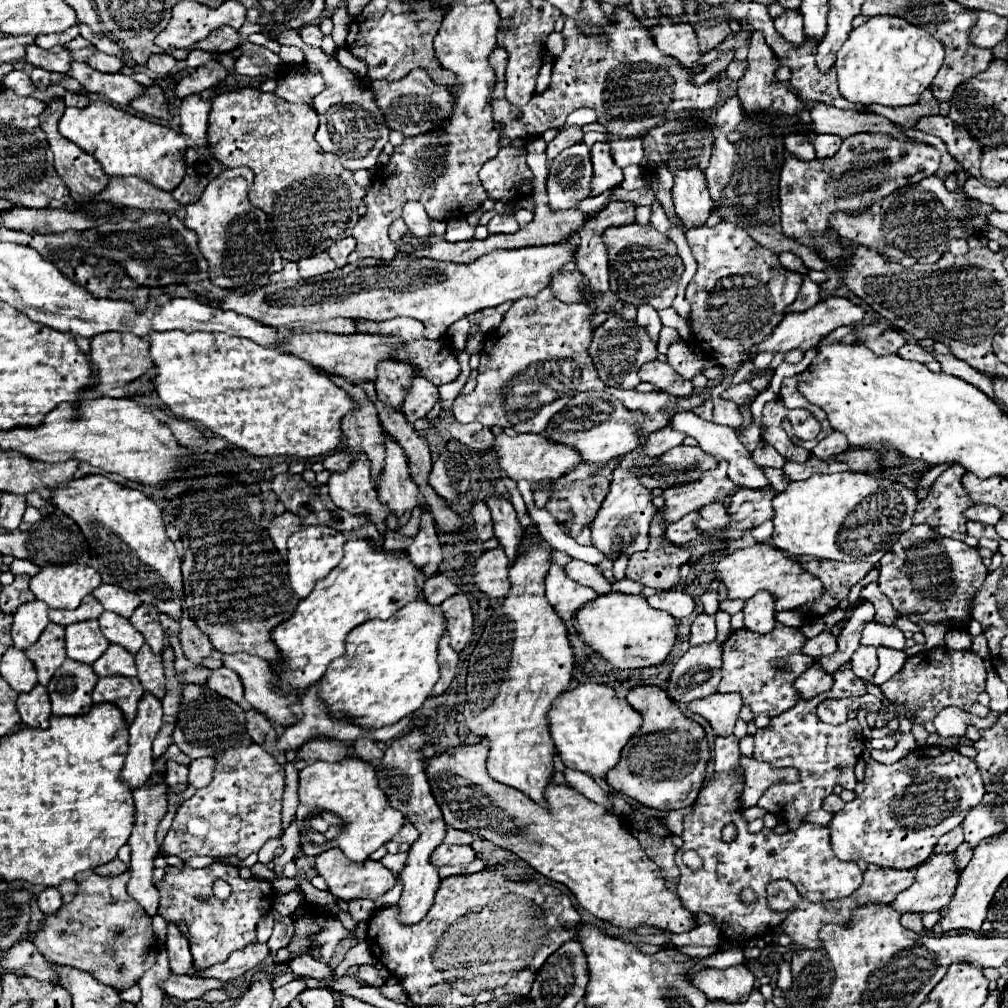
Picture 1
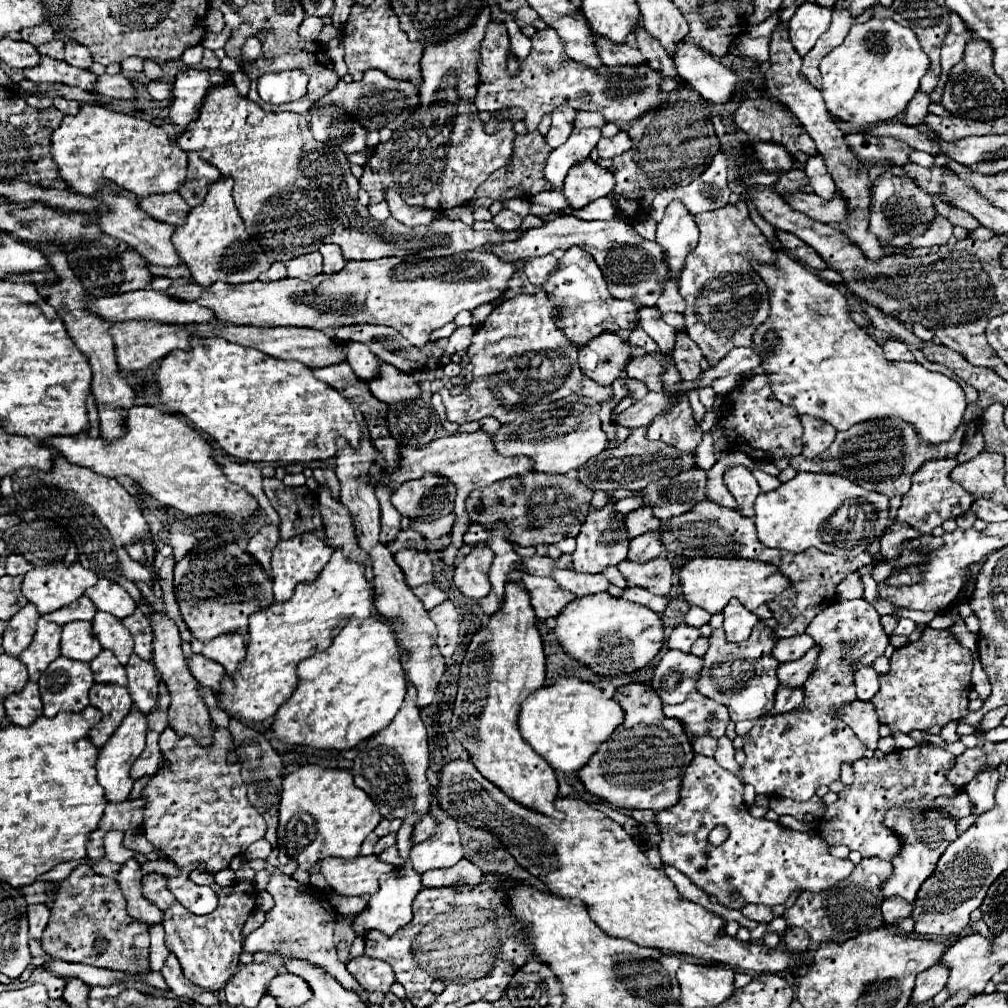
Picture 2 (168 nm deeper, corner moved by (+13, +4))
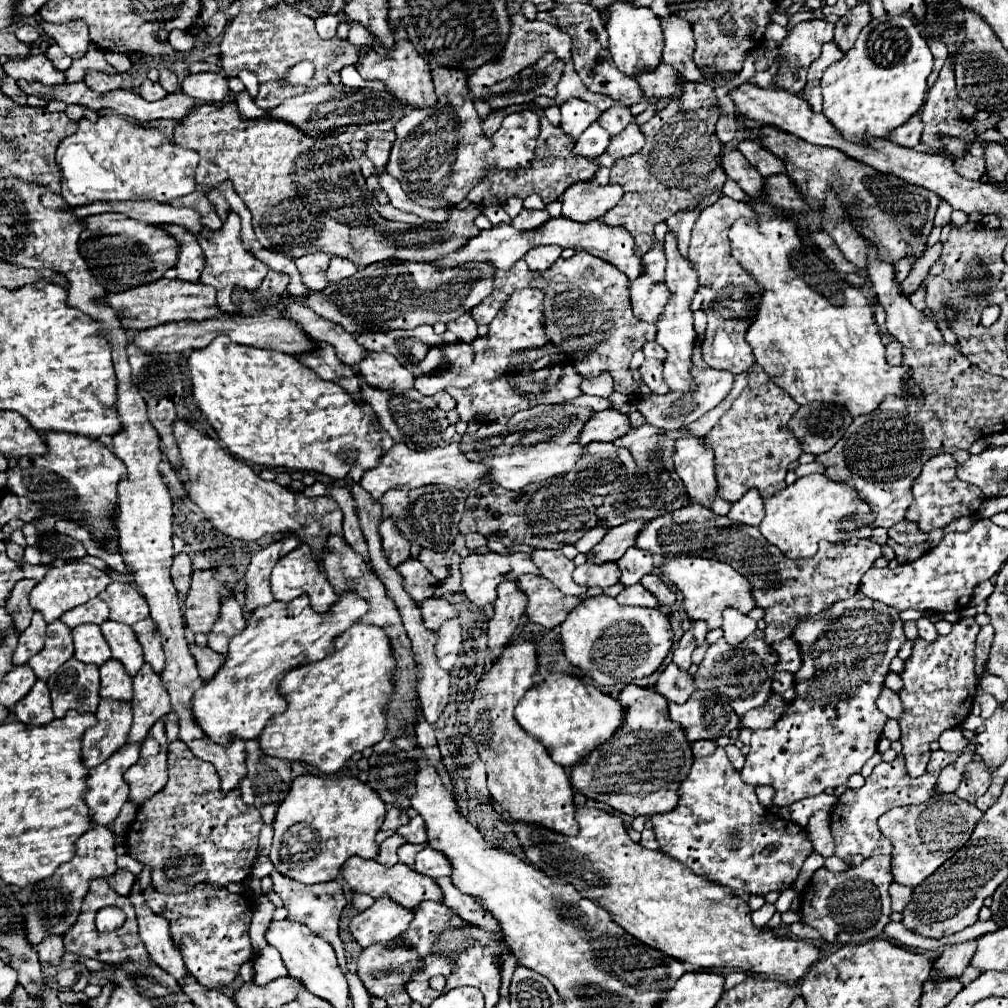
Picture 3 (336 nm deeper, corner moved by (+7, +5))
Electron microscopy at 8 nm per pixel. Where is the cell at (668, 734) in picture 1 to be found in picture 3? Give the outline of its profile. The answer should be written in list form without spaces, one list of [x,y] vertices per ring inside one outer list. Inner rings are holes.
[[[627,685],[619,693],[619,703],[625,707],[625,719],[619,727],[621,735],[645,731],[647,737],[643,737],[635,745],[619,747],[619,731],[615,731],[609,741],[601,743],[573,767],[571,783],[585,797],[607,803],[609,807],[633,817],[667,813],[679,803],[677,789],[689,775],[689,769],[693,765],[693,753],[691,743],[687,741],[687,733],[679,723],[673,723],[669,719],[667,699],[653,687]]]

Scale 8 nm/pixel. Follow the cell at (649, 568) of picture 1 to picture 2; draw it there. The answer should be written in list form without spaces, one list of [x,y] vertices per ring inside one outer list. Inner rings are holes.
[[[653,558],[645,564],[623,560],[617,568],[621,570],[629,586],[641,586],[657,596],[669,596],[671,580],[673,580],[673,568],[669,560]]]

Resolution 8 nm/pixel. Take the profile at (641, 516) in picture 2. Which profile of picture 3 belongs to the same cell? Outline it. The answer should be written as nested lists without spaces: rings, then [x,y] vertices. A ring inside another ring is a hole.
[[[637,519],[637,521],[627,521],[627,523],[623,523],[623,525],[611,527],[611,529],[607,531],[607,535],[603,537],[603,541],[597,543],[587,557],[593,557],[593,559],[599,561],[599,563],[603,563],[603,561],[607,561],[607,559],[611,559],[611,561],[621,559],[623,553],[635,543],[637,535],[641,533],[641,529],[643,529],[645,525],[647,525],[647,521]]]

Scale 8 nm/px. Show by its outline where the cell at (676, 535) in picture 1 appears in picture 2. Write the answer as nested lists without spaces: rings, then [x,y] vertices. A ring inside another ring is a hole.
[[[651,532],[651,534],[643,534],[635,540],[629,542],[629,560],[635,560],[635,562],[645,562],[645,560],[651,560],[651,558],[657,558],[663,550],[663,544],[659,544],[659,532]]]

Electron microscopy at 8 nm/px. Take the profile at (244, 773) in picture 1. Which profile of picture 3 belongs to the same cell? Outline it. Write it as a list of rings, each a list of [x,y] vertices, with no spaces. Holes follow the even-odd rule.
[[[183,741],[169,743],[169,781],[167,785],[149,797],[137,811],[137,817],[127,835],[127,853],[139,859],[143,865],[151,865],[153,887],[163,893],[183,893],[195,883],[207,881],[217,887],[225,887],[229,881],[243,881],[251,875],[251,867],[257,859],[257,837],[263,827],[263,819],[253,805],[245,805],[241,789],[223,791],[221,779],[215,767],[195,757]]]

